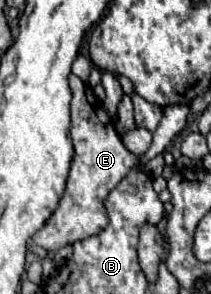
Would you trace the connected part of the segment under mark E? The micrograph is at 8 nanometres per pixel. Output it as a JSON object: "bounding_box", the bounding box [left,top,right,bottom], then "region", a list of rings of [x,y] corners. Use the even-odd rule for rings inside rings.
{"bounding_box":[33,74,137,252],"region":[[[75,74],[69,76],[69,86],[73,92],[71,100],[71,138],[75,146],[75,156],[71,162],[71,172],[67,178],[67,188],[59,200],[57,210],[51,214],[51,218],[43,224],[43,228],[33,234],[33,242],[47,252],[57,252],[59,248],[73,244],[77,240],[85,240],[87,236],[99,234],[107,226],[107,214],[103,208],[103,200],[115,188],[129,170],[137,164],[137,156],[129,152],[121,136],[117,136],[117,130],[113,126],[113,120],[103,110],[103,104],[89,86],[81,82]]]}

